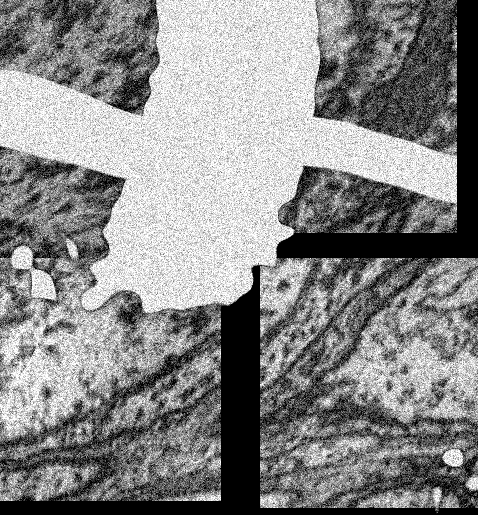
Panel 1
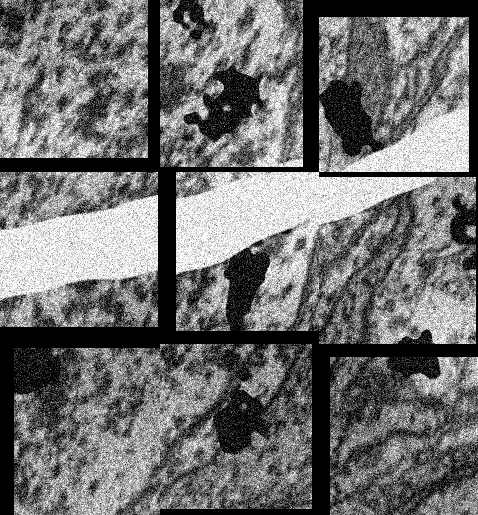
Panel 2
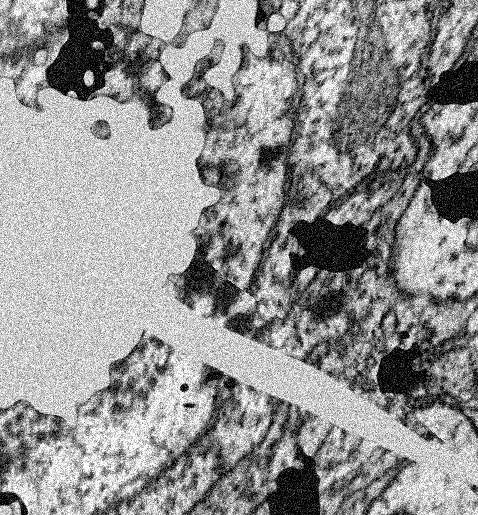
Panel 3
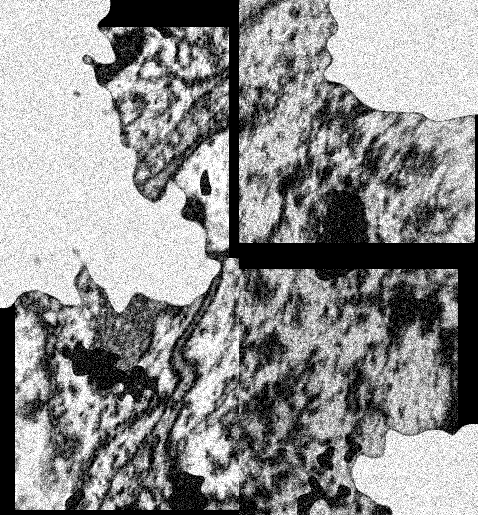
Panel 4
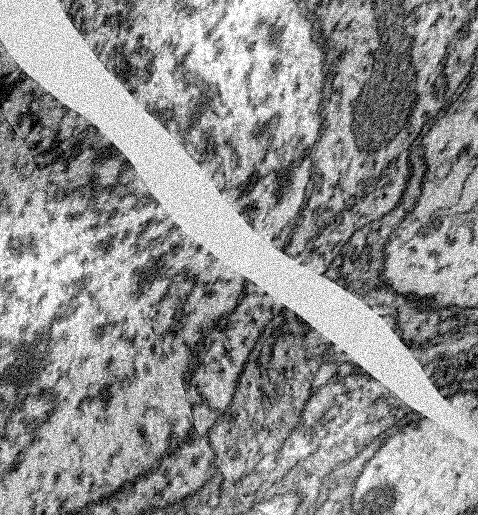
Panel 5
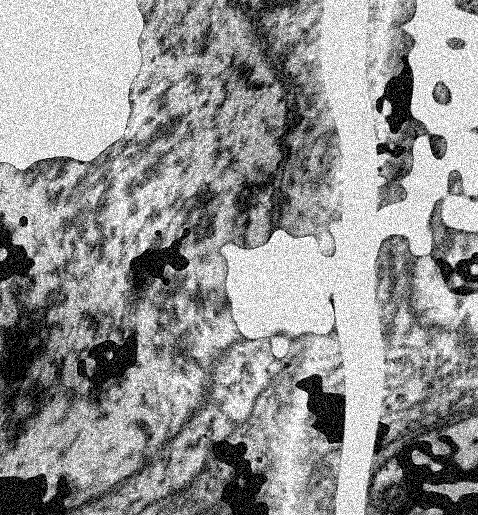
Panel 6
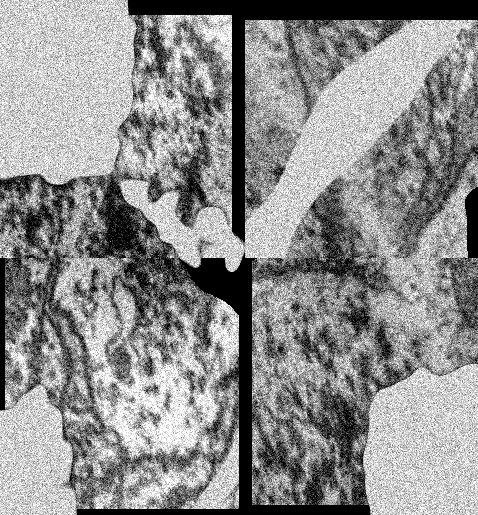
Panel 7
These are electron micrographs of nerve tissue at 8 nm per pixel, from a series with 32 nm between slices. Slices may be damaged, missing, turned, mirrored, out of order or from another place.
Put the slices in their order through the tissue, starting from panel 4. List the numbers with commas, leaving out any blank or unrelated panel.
4, 3, 6, 5, 7, 2, 1

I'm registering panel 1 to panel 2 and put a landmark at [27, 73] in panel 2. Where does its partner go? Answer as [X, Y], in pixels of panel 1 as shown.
[63, 71]

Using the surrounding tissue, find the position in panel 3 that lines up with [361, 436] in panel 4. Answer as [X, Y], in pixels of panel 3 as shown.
[119, 418]

